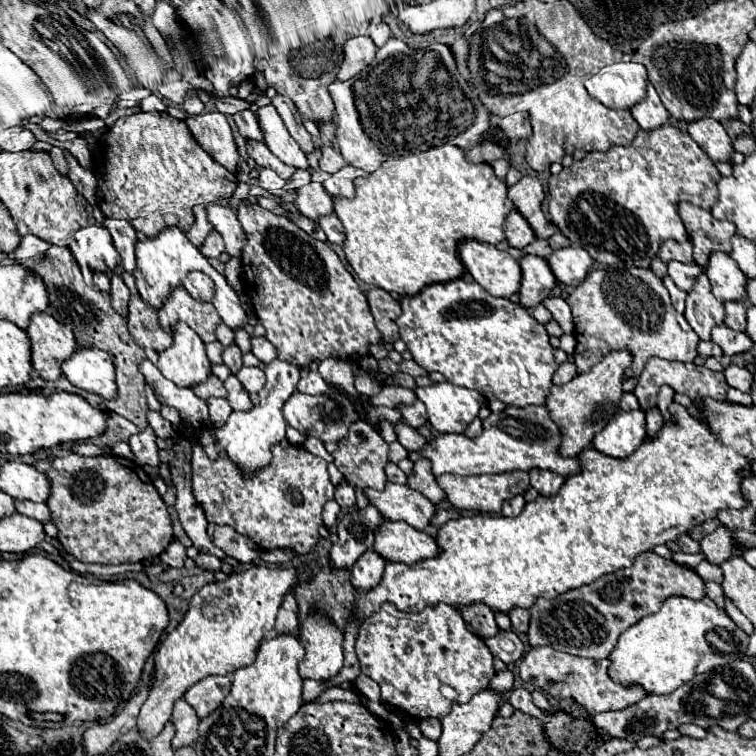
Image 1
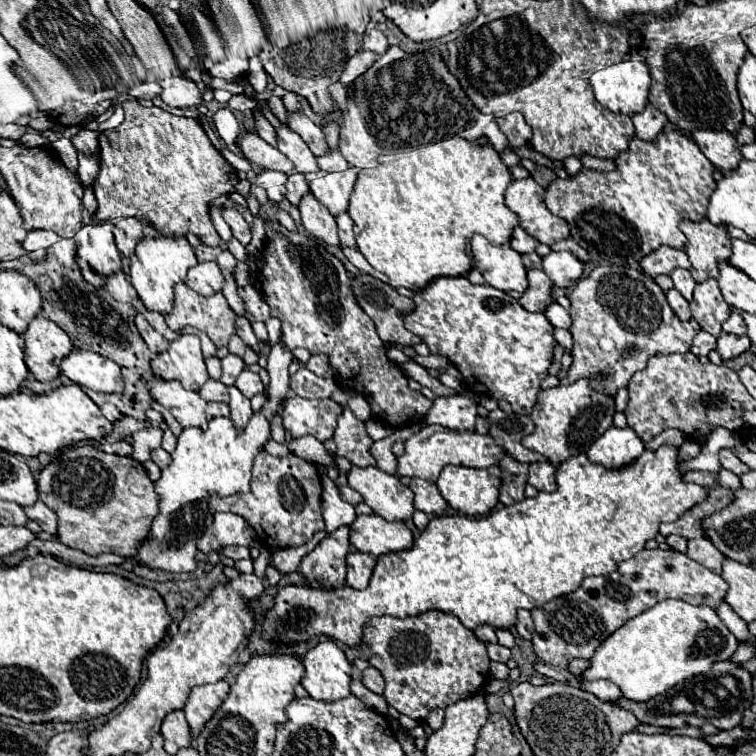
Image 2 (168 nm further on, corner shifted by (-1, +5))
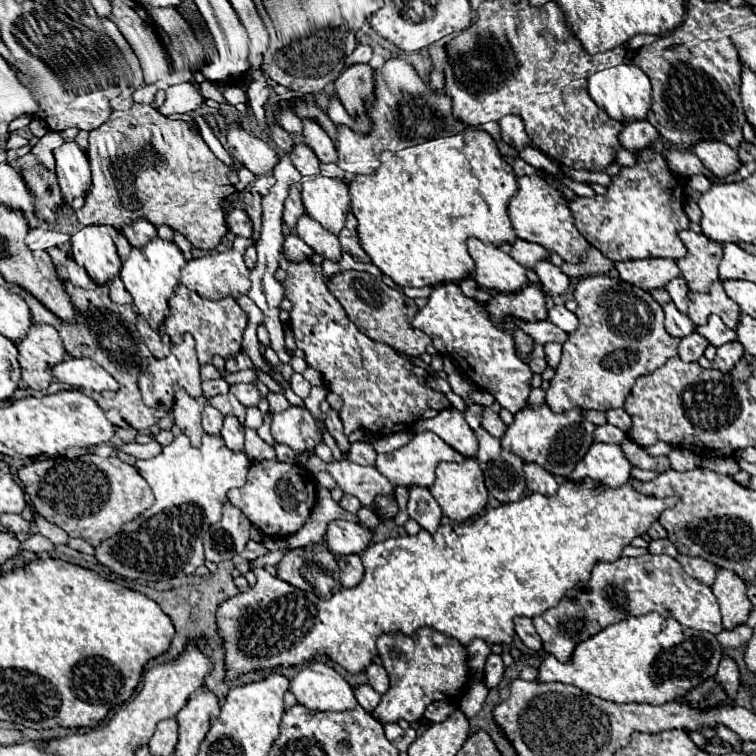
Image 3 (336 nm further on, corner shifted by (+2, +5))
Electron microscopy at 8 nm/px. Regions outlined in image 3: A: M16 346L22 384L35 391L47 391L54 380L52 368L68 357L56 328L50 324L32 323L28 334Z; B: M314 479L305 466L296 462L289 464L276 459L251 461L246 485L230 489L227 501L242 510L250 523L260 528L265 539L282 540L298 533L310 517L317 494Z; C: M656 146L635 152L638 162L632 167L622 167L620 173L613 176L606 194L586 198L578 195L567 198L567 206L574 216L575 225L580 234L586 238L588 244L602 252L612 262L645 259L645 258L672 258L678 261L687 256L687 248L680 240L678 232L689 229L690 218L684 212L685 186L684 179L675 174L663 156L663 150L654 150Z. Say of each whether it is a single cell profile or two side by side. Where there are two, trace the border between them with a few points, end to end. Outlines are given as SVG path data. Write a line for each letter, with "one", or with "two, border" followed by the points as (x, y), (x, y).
A: one
B: one
C: one

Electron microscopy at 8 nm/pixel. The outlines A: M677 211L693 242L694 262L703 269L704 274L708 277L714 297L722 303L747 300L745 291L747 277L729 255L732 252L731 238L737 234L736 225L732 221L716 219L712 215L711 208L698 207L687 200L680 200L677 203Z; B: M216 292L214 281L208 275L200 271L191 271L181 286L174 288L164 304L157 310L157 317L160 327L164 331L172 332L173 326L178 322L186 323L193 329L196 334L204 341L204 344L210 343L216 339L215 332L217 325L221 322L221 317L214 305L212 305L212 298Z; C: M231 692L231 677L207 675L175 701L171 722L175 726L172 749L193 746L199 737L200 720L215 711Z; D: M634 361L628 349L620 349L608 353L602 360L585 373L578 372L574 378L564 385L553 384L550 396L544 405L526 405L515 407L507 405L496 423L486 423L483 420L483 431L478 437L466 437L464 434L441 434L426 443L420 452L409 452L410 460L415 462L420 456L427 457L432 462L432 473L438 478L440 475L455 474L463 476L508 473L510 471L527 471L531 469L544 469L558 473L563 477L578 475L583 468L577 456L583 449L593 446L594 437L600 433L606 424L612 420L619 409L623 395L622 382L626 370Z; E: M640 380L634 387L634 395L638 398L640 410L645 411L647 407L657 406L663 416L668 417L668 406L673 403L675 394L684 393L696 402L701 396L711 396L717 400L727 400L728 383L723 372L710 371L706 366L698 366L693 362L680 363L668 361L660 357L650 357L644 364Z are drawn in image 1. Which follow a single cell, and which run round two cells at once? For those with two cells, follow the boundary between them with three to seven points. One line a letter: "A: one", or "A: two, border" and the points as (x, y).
A: two, border (728, 254), (722, 250), (715, 250), (708, 257), (703, 270)
B: two, border (181, 285), (193, 298), (211, 302)
C: two, border (182, 698), (190, 705), (200, 719)
D: two, border (545, 403), (549, 415), (563, 430), (559, 452), (562, 455), (576, 457)
E: two, border (675, 393), (667, 384), (664, 384), (657, 391), (657, 405)

